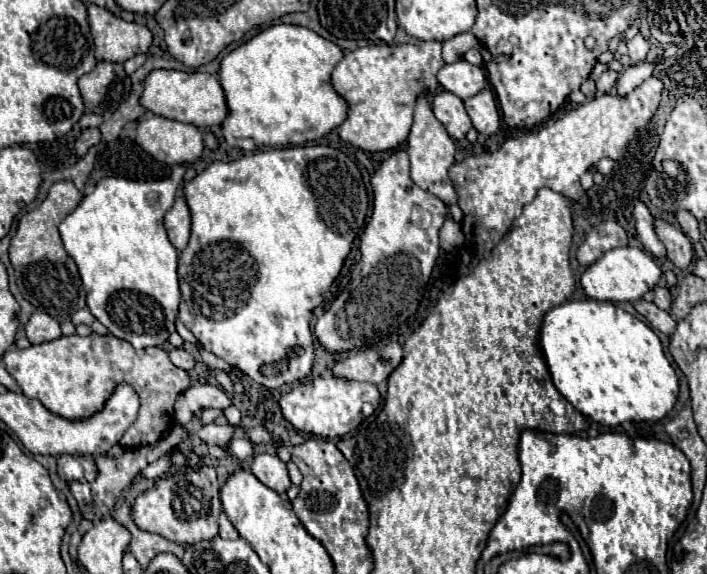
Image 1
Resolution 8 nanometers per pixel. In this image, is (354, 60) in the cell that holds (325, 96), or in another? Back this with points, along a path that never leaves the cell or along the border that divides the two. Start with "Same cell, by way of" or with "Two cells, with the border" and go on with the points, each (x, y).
Two cells, with the border (337, 131), (343, 124), (343, 121), (347, 119), (348, 105), (345, 99), (334, 90), (332, 74), (335, 67), (343, 59), (344, 52)

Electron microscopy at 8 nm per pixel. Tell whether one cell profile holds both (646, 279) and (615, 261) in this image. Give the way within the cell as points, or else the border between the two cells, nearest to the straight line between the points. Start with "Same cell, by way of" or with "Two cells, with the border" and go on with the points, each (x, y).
Same cell, by way of (640, 275)

